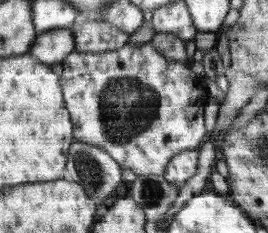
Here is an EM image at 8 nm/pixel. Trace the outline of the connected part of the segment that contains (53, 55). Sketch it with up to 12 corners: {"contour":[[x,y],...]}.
{"contour":[[70,28],[39,33],[29,52],[40,62],[64,62],[76,50]]}

